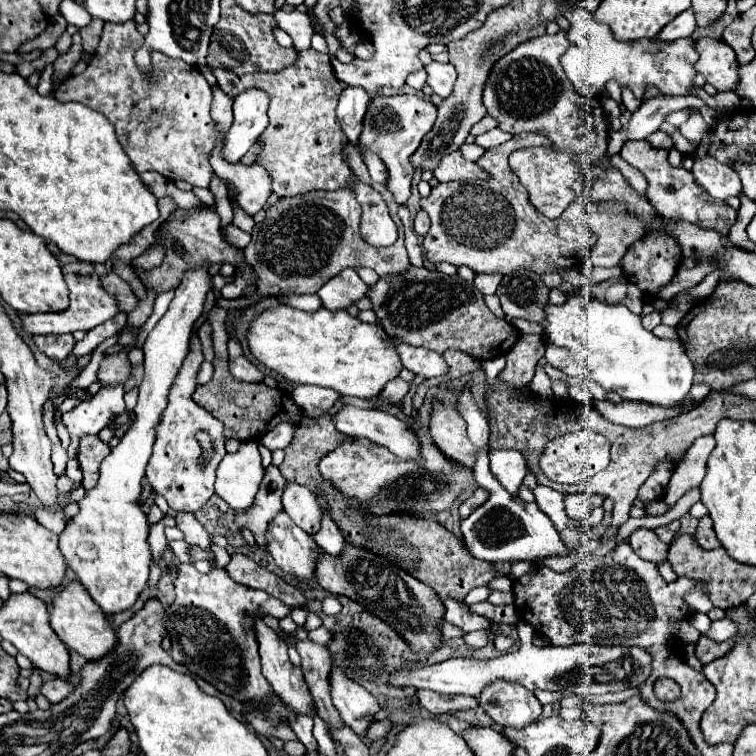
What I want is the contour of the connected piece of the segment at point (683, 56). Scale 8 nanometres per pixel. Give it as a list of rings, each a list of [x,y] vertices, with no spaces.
[[[571,10],[565,12],[565,18],[571,24],[571,46],[561,56],[561,66],[565,68],[567,78],[573,82],[580,95],[589,99],[596,97],[611,79],[619,80],[619,84],[627,84],[637,100],[643,100],[643,88],[647,84],[665,84],[671,96],[681,96],[689,90],[689,86],[693,86],[693,64],[699,56],[695,54],[691,38],[681,38],[673,42],[663,42],[657,38],[621,42],[615,38],[615,34],[611,34],[611,28],[599,24],[589,10]]]

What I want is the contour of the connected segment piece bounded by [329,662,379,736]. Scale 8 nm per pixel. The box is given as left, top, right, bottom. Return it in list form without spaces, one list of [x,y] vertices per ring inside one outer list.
[[[335,662],[329,672],[329,686],[341,720],[359,736],[363,736],[367,726],[373,722],[373,716],[379,712],[377,700],[365,688],[355,684],[355,680],[351,680]]]

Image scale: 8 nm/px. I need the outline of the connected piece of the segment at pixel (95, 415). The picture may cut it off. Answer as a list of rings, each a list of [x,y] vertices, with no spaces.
[[[117,384],[115,388],[101,388],[91,402],[83,402],[63,414],[63,422],[71,434],[71,446],[67,448],[69,458],[75,458],[81,434],[97,434],[111,422],[113,416],[125,412],[123,396],[123,384]]]

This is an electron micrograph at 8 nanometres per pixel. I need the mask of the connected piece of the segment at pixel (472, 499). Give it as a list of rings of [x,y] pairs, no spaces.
[[[477,488],[463,504],[461,504],[461,508],[459,508],[459,514],[461,514],[461,518],[465,520],[475,508],[479,508],[485,500],[487,500],[487,496],[489,496],[489,492],[487,490],[483,490],[483,488]]]

